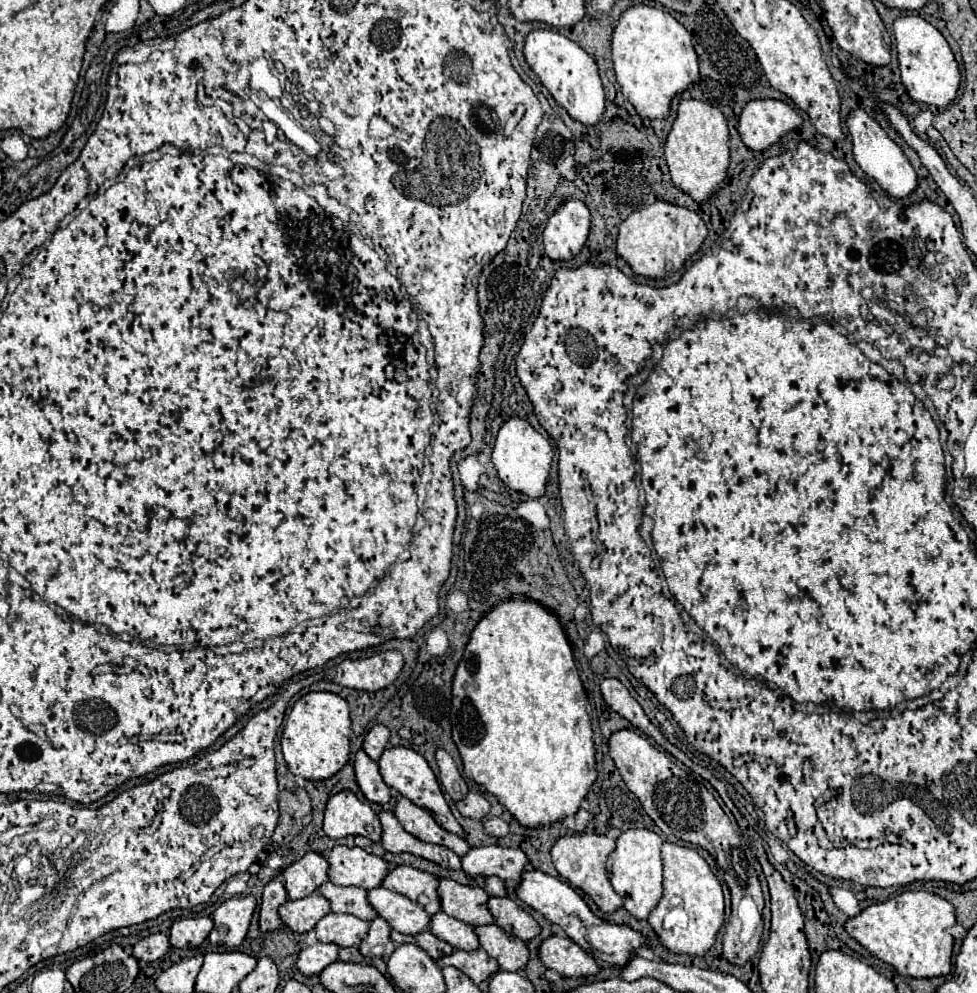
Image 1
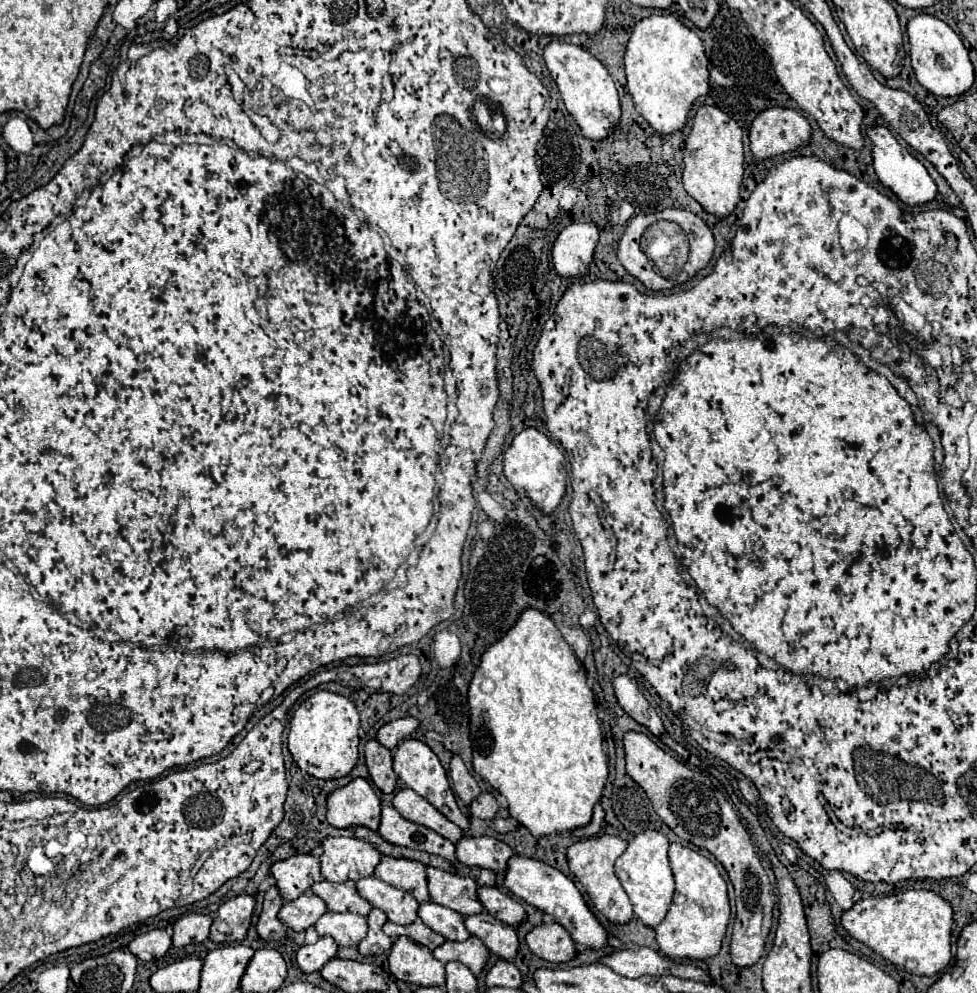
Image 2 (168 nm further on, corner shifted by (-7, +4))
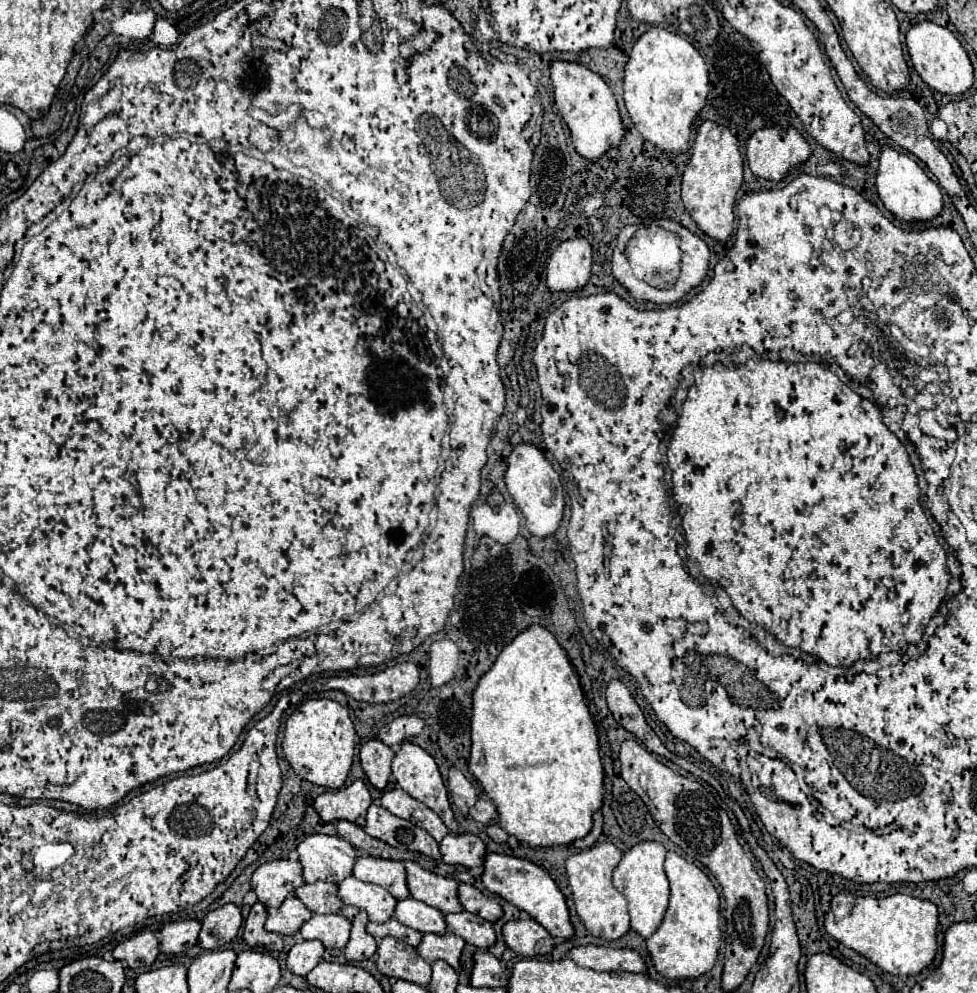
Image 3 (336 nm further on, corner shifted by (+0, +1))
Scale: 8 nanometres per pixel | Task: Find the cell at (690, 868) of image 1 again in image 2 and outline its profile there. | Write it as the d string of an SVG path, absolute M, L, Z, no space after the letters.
M683 844L669 846L669 862L675 878L675 896L667 916L655 928L657 944L669 958L705 960L709 956L715 956L721 948L729 924L727 884L721 878L717 866L707 856Z

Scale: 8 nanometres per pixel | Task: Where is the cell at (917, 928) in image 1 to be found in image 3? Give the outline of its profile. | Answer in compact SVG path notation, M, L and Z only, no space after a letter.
M838 893L824 917L824 927L838 943L864 955L882 971L892 975L918 975L934 959L938 949L936 905L902 893L884 899Z

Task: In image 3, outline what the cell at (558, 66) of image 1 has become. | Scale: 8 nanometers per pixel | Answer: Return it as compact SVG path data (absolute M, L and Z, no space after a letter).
M554 61L550 65L550 73L554 83L556 105L570 129L570 139L576 153L588 161L598 161L610 147L620 145L624 137L624 125L620 119L616 99L610 87L602 81L602 77L580 63L568 61Z

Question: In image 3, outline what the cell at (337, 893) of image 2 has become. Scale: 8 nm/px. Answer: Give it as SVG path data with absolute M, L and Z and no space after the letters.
M316 881L310 885L302 885L294 891L294 895L312 911L312 913L340 913L342 901L336 895L336 885L328 881Z

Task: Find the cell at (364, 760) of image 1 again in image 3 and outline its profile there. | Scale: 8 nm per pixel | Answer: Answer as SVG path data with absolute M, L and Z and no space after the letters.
M372 739L362 745L360 749L360 763L370 779L370 783L376 789L384 789L390 777L390 761L394 757L394 751L384 745L380 739Z

